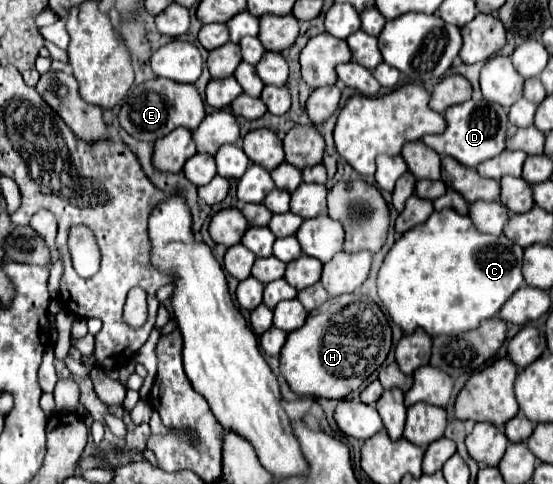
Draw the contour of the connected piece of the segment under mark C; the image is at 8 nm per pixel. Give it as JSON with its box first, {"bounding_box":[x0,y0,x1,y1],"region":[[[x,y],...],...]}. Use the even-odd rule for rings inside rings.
{"bounding_box":[377,208,523,336],"region":[[[445,208],[405,232],[387,252],[379,274],[377,294],[391,320],[405,332],[423,328],[429,336],[469,332],[481,320],[493,318],[509,296],[523,286],[523,248],[507,236],[481,234],[469,216]]]}

